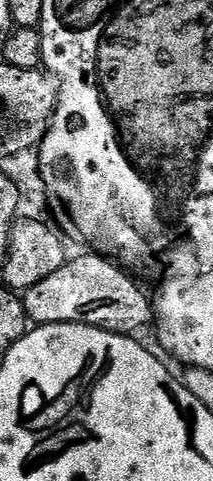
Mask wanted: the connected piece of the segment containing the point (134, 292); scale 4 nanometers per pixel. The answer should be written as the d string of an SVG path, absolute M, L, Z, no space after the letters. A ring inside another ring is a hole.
M93 252L85 253L75 260L68 259L63 267L48 275L42 282L24 289L23 301L28 319L37 326L42 324L83 324L92 328L107 329L121 335L136 333L141 326L152 323L152 301L143 294L142 290L123 272L125 271L114 261Z

